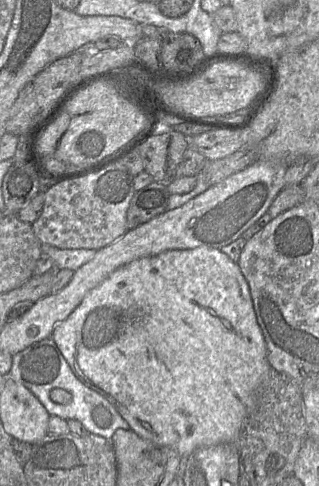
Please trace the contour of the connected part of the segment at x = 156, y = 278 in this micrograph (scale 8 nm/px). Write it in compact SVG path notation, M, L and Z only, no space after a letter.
M210 247L170 250L134 260L111 273L90 290L79 306L63 321L56 323L51 338L68 362L75 376L87 387L109 401L141 438L159 447L174 449L181 458L198 448L234 443L248 413L248 401L263 376L271 368L262 330L257 322L250 288L238 264L221 250Z

